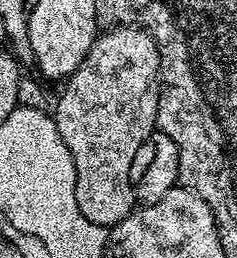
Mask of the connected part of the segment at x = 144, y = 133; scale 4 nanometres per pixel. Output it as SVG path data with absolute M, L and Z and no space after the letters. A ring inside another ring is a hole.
M114 26L111 32L103 31L101 35L95 39L93 46L88 50L88 54L84 58L84 62L80 62L80 66L78 69L74 71L74 73L69 76L69 78L65 81L64 87L66 89L63 90L62 93L58 96L58 105L55 108L52 108L52 115L54 121L56 122L56 130L60 130L60 138L64 138L64 146L68 146L68 154L72 154L72 162L76 166L76 206L80 206L80 214L84 214L84 218L88 218L88 222L96 222L100 225L100 227L104 229L109 229L111 226L118 224L120 221L128 215L128 213L134 211L136 207L136 188L130 180L130 167L134 164L134 159L138 156L138 151L142 148L142 143L149 141L151 139L152 133L155 131L157 122L158 122L158 67L160 66L160 58L158 57L158 44L154 39L151 38L150 33L146 31L145 28L141 26L135 26L135 28L118 28L122 26Z

